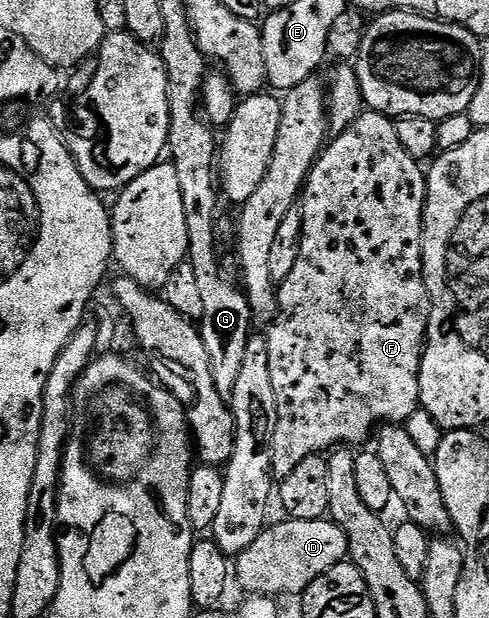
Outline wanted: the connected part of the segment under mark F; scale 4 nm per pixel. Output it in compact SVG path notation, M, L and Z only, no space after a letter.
M361 111L354 125L339 132L335 138L321 151L320 158L304 182L298 204L302 217L302 249L298 249L298 261L294 264L290 277L279 284L276 321L266 331L270 353L270 382L274 385L274 401L278 401L278 421L272 442L272 473L277 480L290 477L290 473L294 473L294 469L298 469L306 457L331 452L341 445L364 443L368 438L373 438L374 432L381 425L407 424L408 418L420 407L420 362L424 356L432 312L432 302L424 280L424 203L428 200L426 171L414 157L410 157L410 153L406 153L406 149L402 149L395 122L377 111Z

